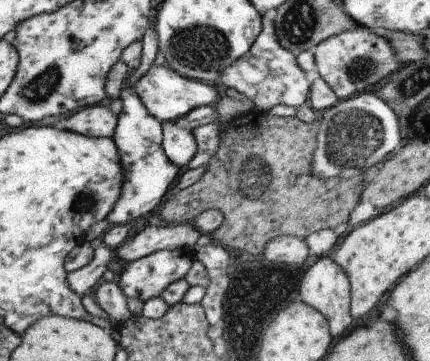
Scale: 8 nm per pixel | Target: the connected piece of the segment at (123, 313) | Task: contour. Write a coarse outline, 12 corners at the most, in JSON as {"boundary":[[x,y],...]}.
{"boundary":[[99,283],[93,300],[119,323],[132,317],[118,285]]}

